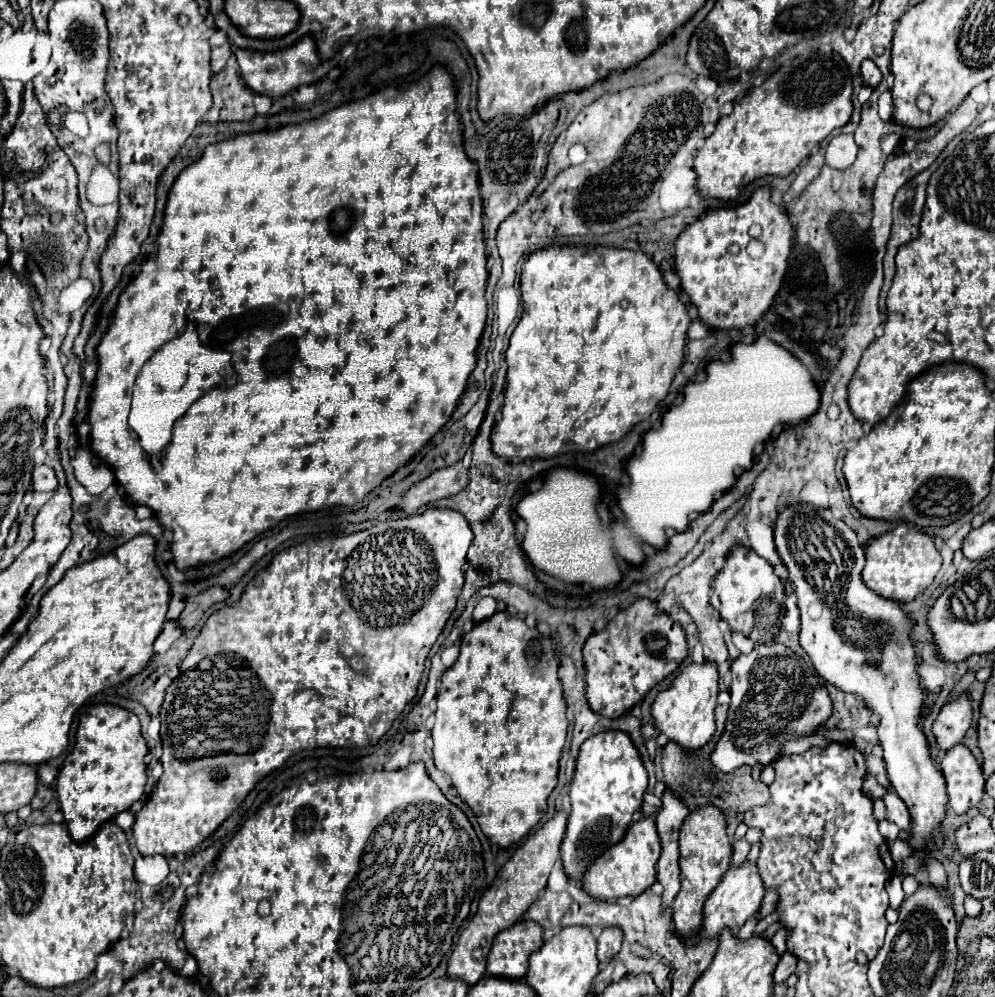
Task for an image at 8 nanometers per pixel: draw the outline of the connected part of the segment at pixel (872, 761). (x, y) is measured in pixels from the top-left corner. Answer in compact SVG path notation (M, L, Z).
M876 754L866 756L866 766L868 766L868 774L872 774L882 788L890 788L890 782L886 776L886 764L884 764L882 756L876 756Z

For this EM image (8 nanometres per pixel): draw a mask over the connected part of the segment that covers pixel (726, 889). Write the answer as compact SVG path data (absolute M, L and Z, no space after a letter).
M744 862L738 868L730 866L730 870L724 874L722 882L716 886L716 890L704 902L702 930L704 930L706 938L716 938L724 928L728 928L730 932L736 934L744 926L744 922L760 908L762 896L764 896L764 886L762 886L762 880L760 880L754 864Z

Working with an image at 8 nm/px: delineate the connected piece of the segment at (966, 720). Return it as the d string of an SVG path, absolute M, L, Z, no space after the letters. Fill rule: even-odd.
M964 692L958 700L942 706L938 718L934 720L932 732L934 732L938 748L946 752L952 746L960 744L966 730L970 728L970 722L972 722L972 706Z

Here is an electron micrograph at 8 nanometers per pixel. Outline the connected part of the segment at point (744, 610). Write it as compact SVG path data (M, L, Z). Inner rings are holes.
M736 546L726 556L724 568L714 578L714 592L712 592L712 606L718 610L720 618L724 618L732 632L742 632L744 636L752 636L756 630L776 632L784 598L784 584L774 574L774 568L768 560L758 556L752 548Z

